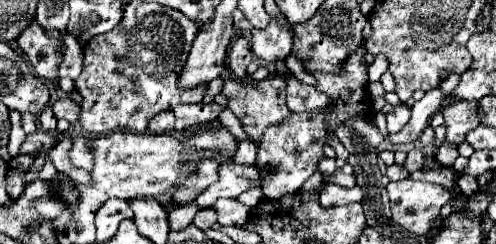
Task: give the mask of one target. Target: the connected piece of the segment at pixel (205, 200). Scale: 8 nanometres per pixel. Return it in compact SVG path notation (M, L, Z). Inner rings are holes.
M228 159L218 167L218 181L200 193L196 197L196 203L200 207L212 207L218 197L238 197L250 185L260 185L258 169L238 165Z

